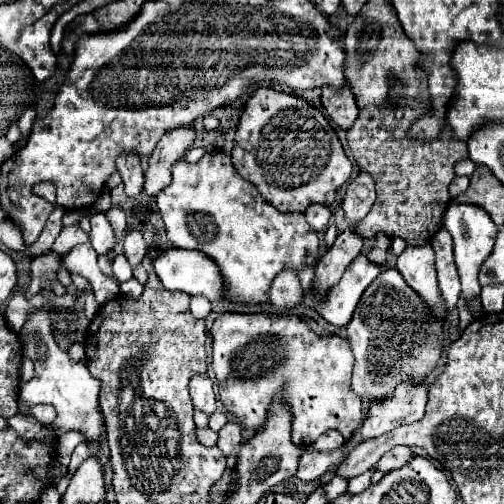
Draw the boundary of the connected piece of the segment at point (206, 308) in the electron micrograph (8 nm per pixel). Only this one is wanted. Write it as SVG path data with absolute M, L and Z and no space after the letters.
M191 297L191 313L205 319L211 313L211 303L205 297Z

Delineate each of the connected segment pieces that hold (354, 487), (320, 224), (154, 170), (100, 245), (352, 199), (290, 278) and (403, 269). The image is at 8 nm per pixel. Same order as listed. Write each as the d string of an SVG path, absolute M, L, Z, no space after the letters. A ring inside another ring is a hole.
M375 466L367 470L365 473L352 478L348 481L348 492L351 494L359 494L363 492L371 484L371 477L375 472Z
M309 205L309 209L305 211L307 223L311 225L311 229L315 231L323 231L327 227L327 221L331 217L331 211L323 205Z
M173 129L161 139L161 145L149 157L149 167L145 173L145 193L157 197L171 183L173 165L185 155L185 151L193 145L195 131L191 129Z
M95 213L91 215L91 233L89 233L89 243L99 255L105 255L113 249L115 237L113 237L113 227L109 225L105 213Z
M361 171L345 191L343 211L347 221L351 225L357 225L357 221L361 221L369 213L373 201L375 201L375 181L371 173Z
M283 269L275 275L269 289L269 301L275 307L297 307L301 303L301 283L293 269Z
M431 243L407 245L405 251L397 257L395 267L405 277L405 281L421 295L421 299L431 309L435 309L439 317L445 317L435 277L435 255Z

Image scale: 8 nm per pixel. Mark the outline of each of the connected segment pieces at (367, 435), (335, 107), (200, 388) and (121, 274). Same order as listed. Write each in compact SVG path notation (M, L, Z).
M401 385L393 397L385 401L375 401L369 415L361 427L363 439L373 439L383 433L393 431L399 425L419 421L425 413L427 387L423 385Z
M323 89L321 103L323 103L325 111L329 113L329 117L345 131L357 119L359 109L357 109L355 95L351 89Z
M207 375L201 377L193 377L193 381L189 383L191 389L191 401L195 405L195 409L213 415L215 413L215 393L213 393L213 383Z
M119 253L119 255L113 259L113 275L115 275L115 279L117 279L119 283L123 283L123 281L127 281L127 279L133 277L133 275L131 275L131 265L129 265L129 261L127 261L127 257L125 257L123 253Z

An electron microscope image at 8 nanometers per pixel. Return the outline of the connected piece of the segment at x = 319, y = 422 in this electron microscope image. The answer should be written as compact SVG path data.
M223 313L211 325L213 337L213 369L219 383L221 401L243 429L261 431L267 423L269 407L275 397L287 403L291 413L293 427L293 445L299 449L307 449L313 445L319 435L327 429L337 429L345 439L353 435L353 431L361 425L361 399L351 389L351 371L353 371L353 353L349 343L339 335L321 337L315 335L307 321L299 315L269 315L269 313Z

